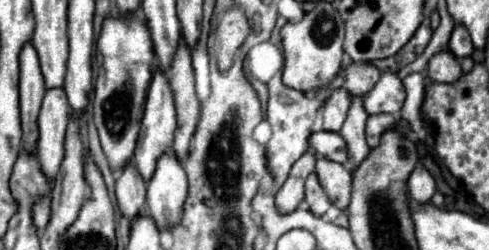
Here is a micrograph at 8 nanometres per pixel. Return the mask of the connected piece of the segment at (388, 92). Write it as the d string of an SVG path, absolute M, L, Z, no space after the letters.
M383 70L377 84L371 88L371 92L365 94L367 114L379 114L379 112L399 114L403 102L405 102L403 82L391 70Z

